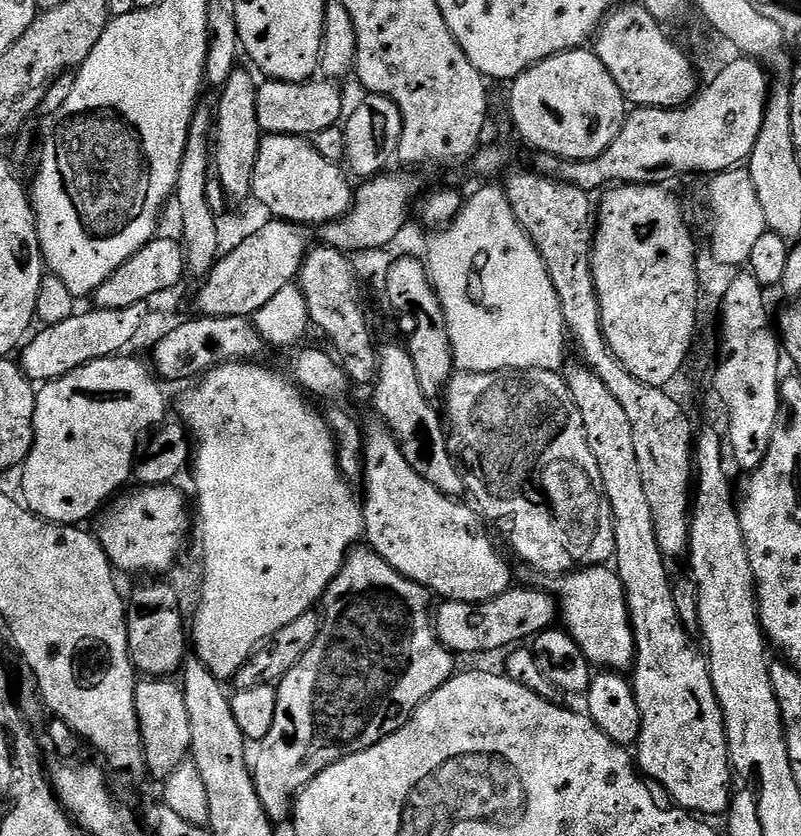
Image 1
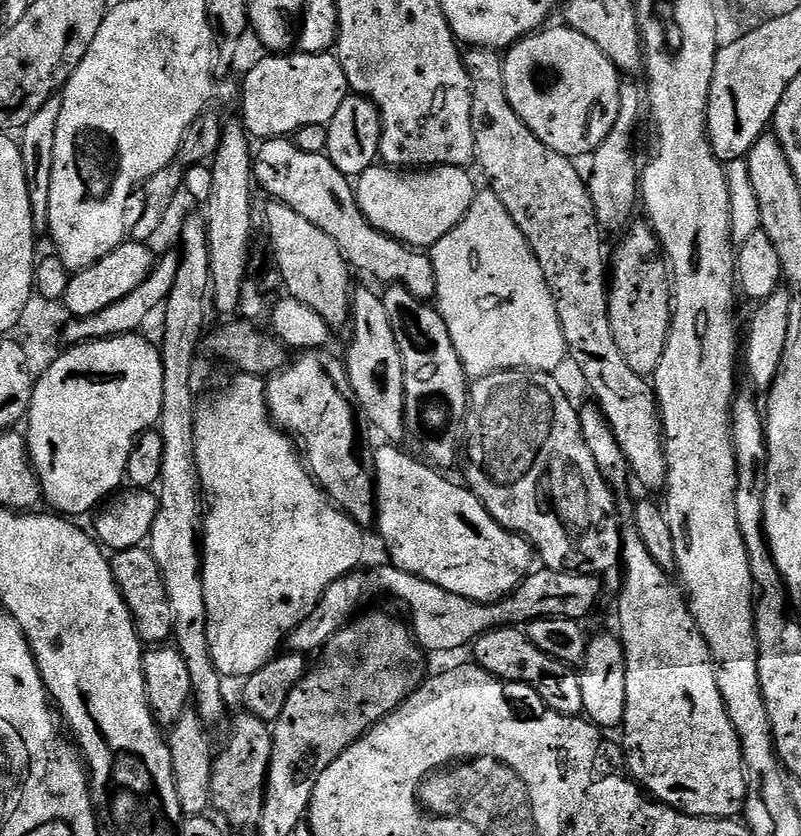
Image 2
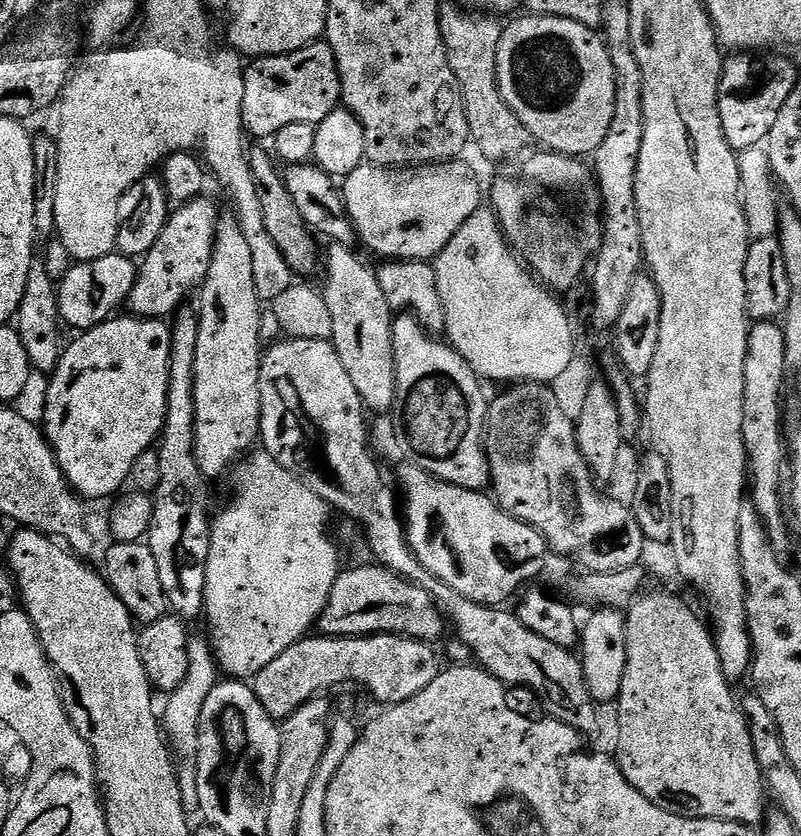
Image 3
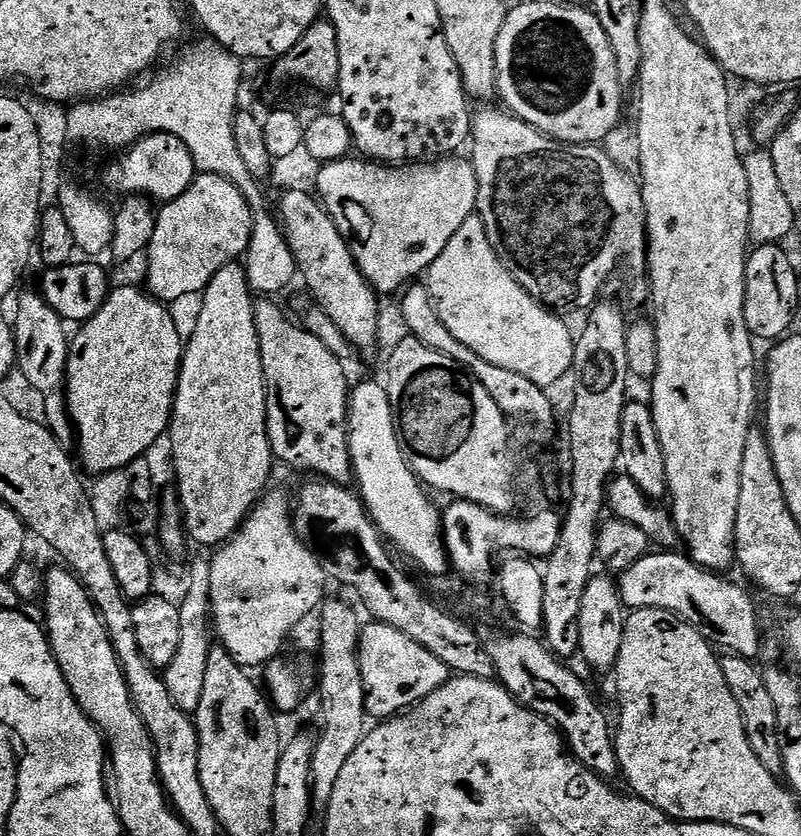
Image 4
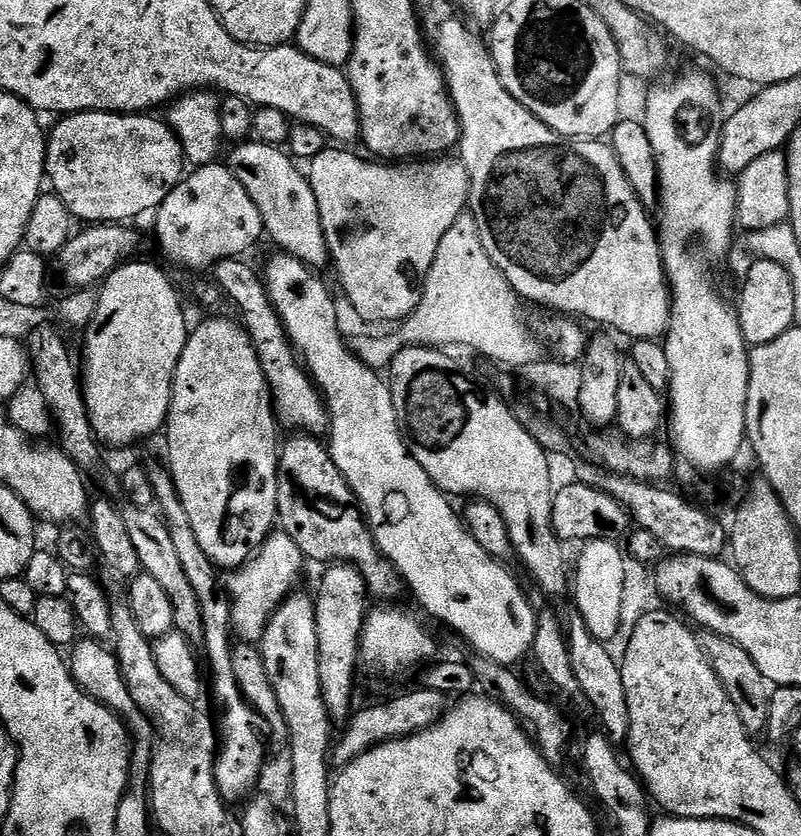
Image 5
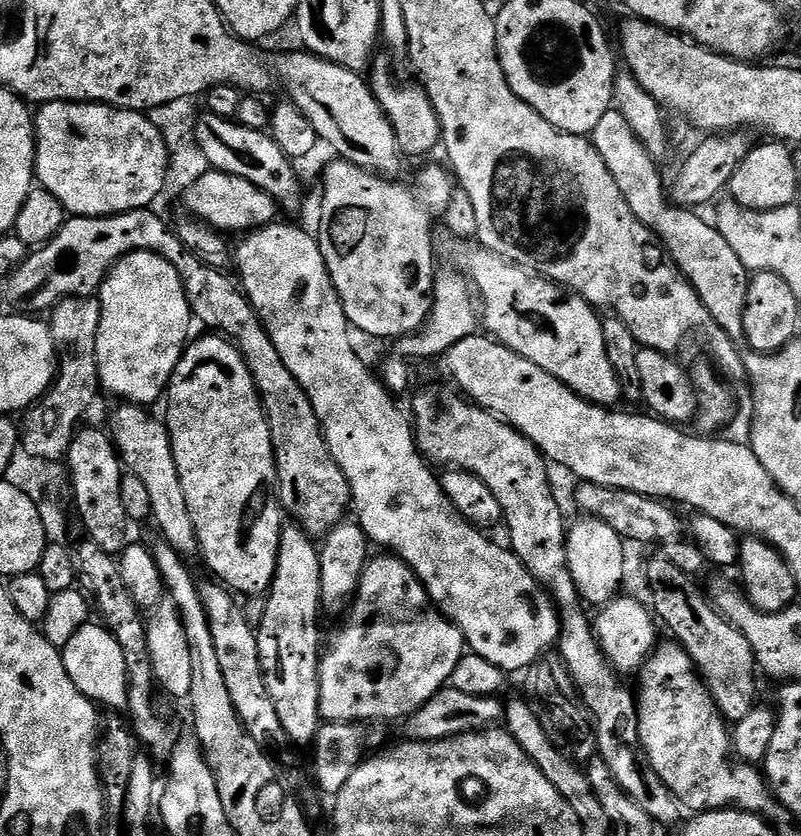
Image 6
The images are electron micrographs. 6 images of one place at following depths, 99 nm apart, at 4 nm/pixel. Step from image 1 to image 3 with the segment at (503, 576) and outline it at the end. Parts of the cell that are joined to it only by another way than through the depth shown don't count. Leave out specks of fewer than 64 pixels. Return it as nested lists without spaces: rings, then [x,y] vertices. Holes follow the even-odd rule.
[[[405,463],[403,467],[400,488],[404,491],[402,519],[408,533],[408,546],[412,548],[418,562],[422,562],[422,566],[426,566],[434,578],[446,582],[446,586],[454,586],[458,594],[474,602],[500,606],[508,602],[504,600],[510,599],[516,591],[519,593],[532,582],[527,580],[534,579],[543,570],[544,559],[550,556],[550,549],[542,534],[534,530],[534,526],[503,512],[495,499],[483,491],[454,486],[410,463]]]

